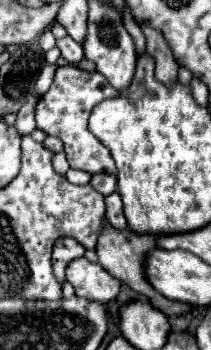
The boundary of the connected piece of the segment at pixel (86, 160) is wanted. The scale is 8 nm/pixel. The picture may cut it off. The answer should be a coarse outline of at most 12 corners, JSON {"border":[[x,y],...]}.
{"border":[[59,66],[37,128],[63,142],[69,166],[115,174],[87,130],[93,106],[119,94],[99,72]]}

